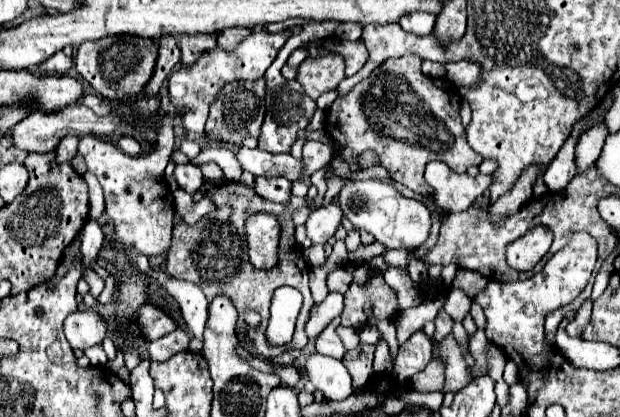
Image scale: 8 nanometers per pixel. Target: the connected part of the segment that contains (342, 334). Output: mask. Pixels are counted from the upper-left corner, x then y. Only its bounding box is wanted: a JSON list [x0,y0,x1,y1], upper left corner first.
[336,325,358,351]

